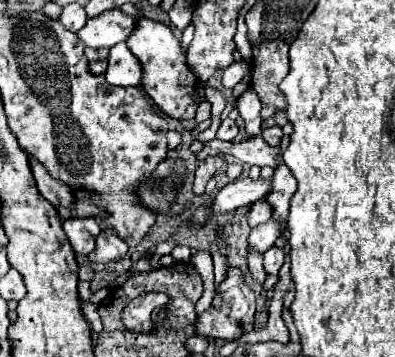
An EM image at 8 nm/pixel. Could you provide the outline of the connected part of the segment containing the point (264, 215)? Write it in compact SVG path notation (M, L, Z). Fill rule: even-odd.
M253 203L251 211L247 215L249 227L259 227L259 223L267 223L271 219L271 207L267 203Z

